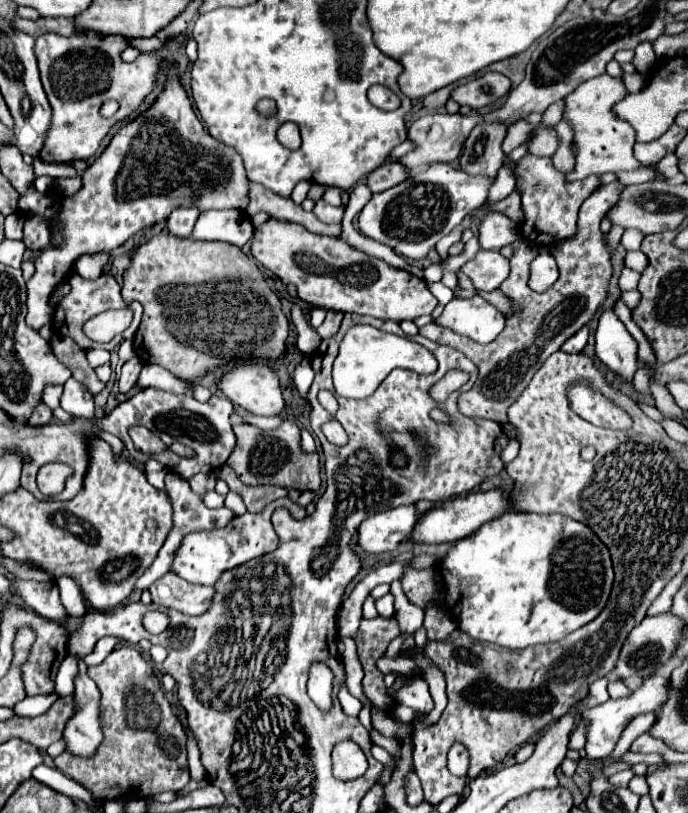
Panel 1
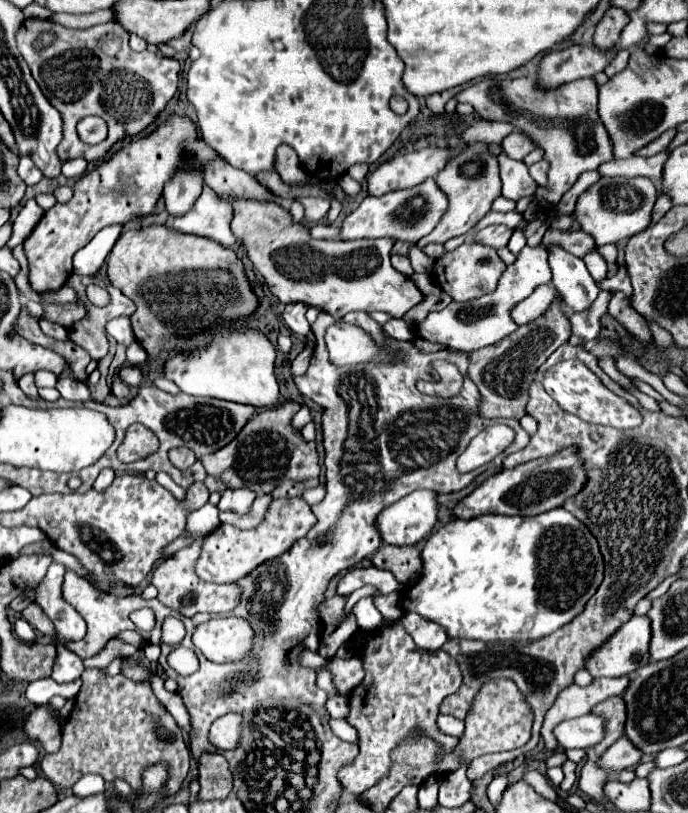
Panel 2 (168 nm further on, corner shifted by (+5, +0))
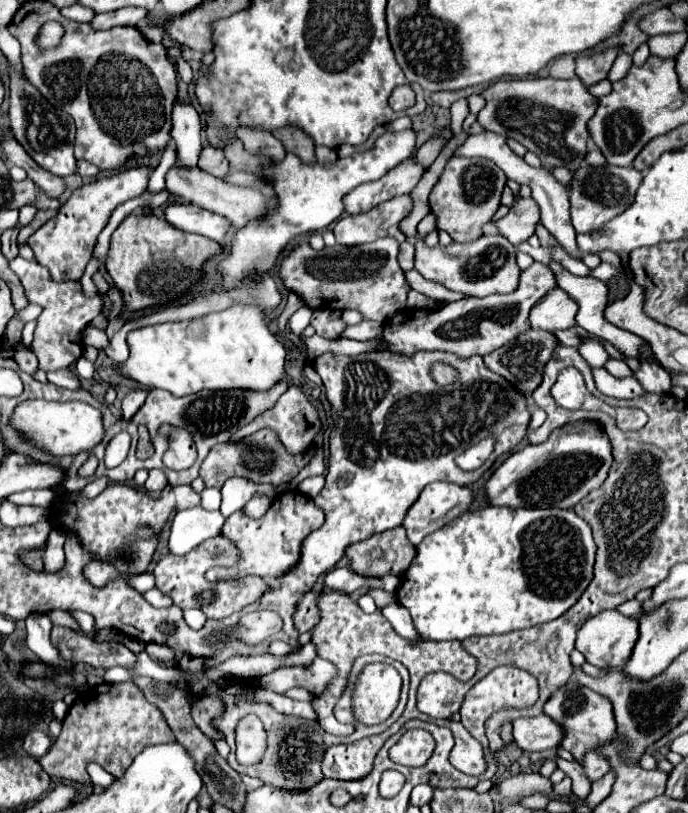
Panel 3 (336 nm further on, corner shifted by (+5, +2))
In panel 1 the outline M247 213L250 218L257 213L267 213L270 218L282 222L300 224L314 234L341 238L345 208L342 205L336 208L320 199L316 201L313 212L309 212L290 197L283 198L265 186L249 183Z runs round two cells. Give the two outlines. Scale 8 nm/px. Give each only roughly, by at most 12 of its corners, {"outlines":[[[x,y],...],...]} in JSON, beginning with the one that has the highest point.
{"outlines":[[[248,184],[247,213],[300,224],[341,238],[340,223],[321,222],[292,198]],[[320,199],[313,214],[326,224],[342,224],[345,208]]]}

